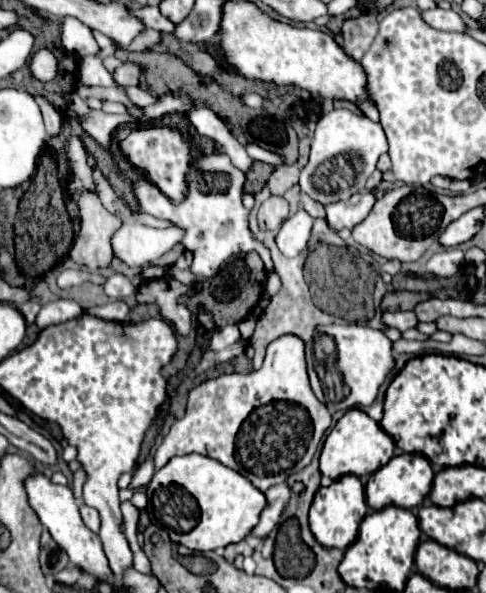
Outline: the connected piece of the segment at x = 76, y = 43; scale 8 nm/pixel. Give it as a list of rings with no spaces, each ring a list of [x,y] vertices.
[[[75,17],[63,19],[63,33],[61,33],[61,47],[77,57],[99,55],[99,45],[93,37],[93,31],[77,21]]]

